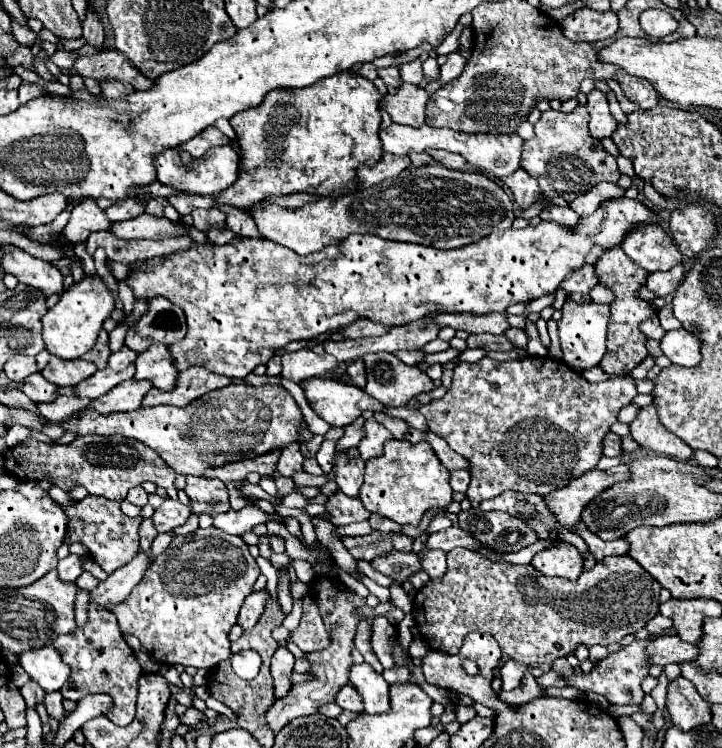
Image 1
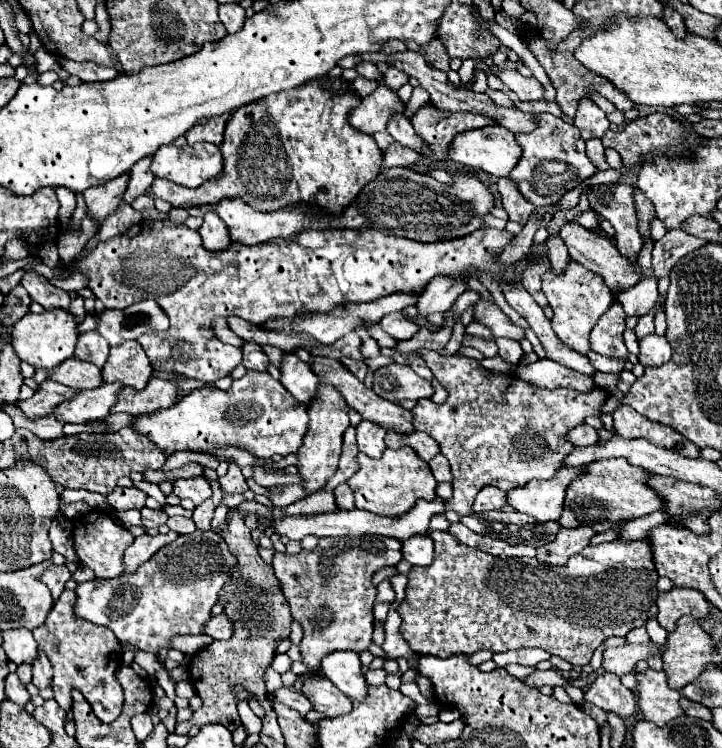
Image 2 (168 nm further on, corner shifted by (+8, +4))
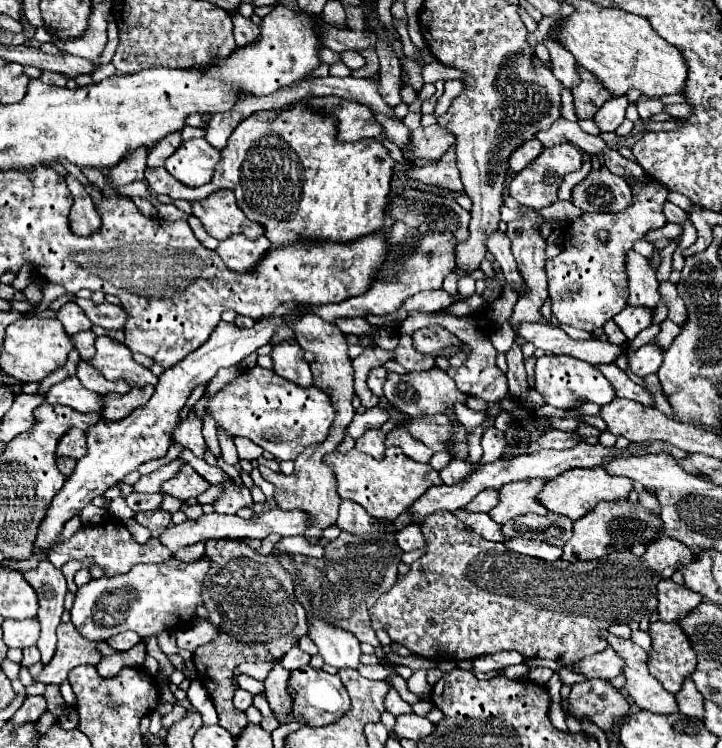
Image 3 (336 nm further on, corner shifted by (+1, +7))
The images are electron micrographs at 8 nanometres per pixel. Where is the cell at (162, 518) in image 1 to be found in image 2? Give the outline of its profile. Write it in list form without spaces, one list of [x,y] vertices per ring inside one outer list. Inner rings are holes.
[[[143,507],[141,509],[141,525],[145,529],[151,529],[151,527],[161,527],[167,523],[167,513],[163,513],[161,509],[149,509],[149,507]]]

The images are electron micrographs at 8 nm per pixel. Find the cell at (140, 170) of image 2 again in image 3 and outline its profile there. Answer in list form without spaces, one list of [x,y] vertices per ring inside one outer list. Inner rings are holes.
[[[178,130],[178,132],[172,132],[170,136],[166,136],[166,140],[160,140],[158,144],[154,144],[154,148],[152,148],[150,154],[148,154],[148,168],[164,166],[166,158],[172,156],[172,154],[178,150],[180,144],[182,144],[180,130]]]

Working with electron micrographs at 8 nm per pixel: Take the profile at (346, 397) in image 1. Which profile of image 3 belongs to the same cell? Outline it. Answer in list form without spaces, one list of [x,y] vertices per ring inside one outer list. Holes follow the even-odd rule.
[[[294,338],[282,340],[276,344],[270,352],[270,358],[274,362],[274,372],[298,386],[310,386],[312,384],[312,372],[310,364],[304,360],[304,350],[298,348],[298,342]]]

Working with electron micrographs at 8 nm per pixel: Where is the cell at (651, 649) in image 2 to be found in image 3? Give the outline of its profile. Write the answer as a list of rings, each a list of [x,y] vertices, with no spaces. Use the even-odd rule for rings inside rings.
[[[606,646],[602,652],[594,656],[586,656],[586,660],[576,662],[574,672],[586,676],[586,680],[594,680],[594,678],[612,680],[622,672],[622,668],[624,668],[622,658],[618,658],[618,654],[610,650],[610,646]]]

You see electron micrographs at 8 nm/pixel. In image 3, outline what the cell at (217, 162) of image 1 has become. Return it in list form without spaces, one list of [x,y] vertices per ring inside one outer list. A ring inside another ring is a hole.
[[[192,138],[166,160],[164,168],[186,186],[202,186],[212,180],[218,160],[220,152],[216,148],[212,148],[204,138]]]

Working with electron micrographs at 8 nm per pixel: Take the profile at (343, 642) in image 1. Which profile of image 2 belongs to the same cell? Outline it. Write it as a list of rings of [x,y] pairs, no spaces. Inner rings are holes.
[[[363,535],[363,537],[325,537],[319,541],[315,551],[301,551],[297,555],[289,553],[275,553],[273,557],[273,571],[281,581],[283,593],[291,605],[293,617],[303,625],[303,639],[299,643],[301,661],[309,667],[307,673],[297,675],[293,691],[301,691],[303,679],[323,677],[321,659],[331,651],[365,651],[369,647],[373,635],[373,603],[377,589],[371,585],[371,575],[387,565],[397,565],[401,555],[403,543],[399,539],[381,537],[381,535]]]

